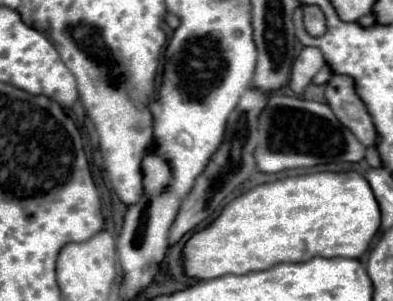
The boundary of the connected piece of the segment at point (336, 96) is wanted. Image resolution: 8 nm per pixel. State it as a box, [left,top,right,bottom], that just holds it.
[325,74,377,146]

